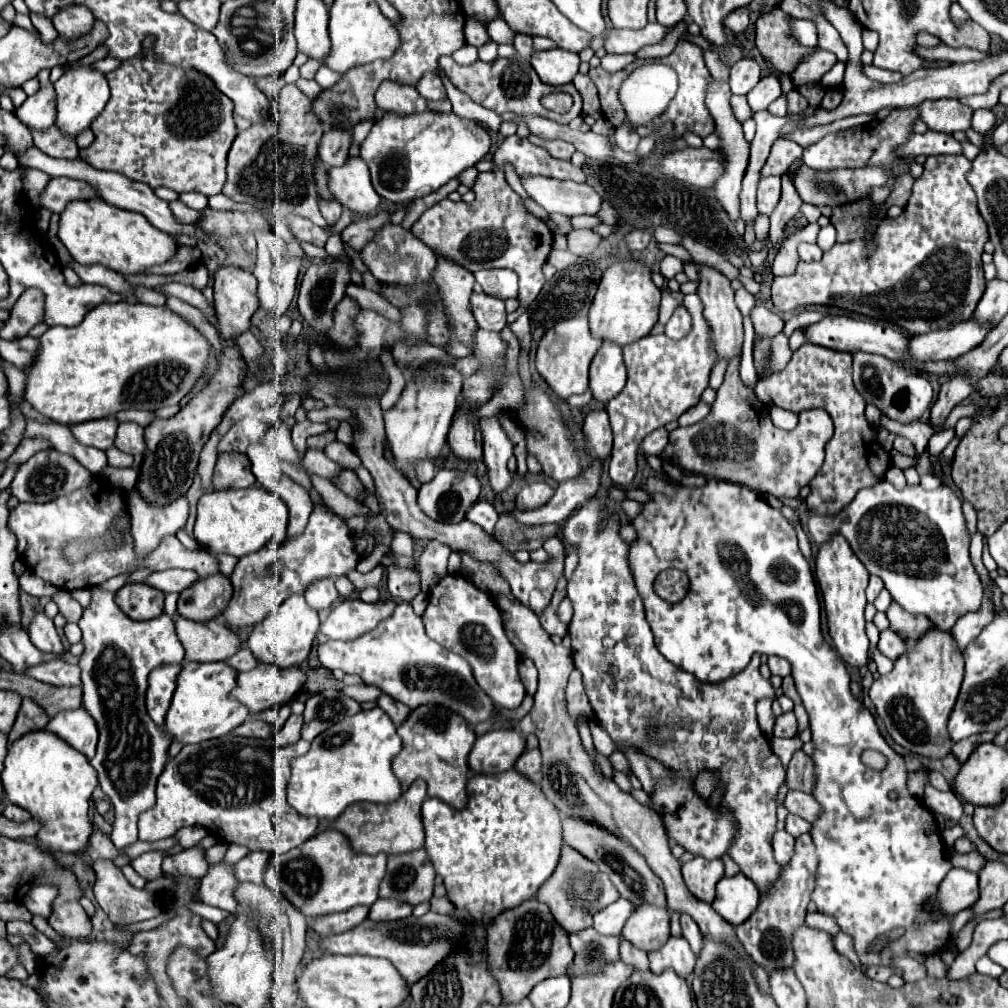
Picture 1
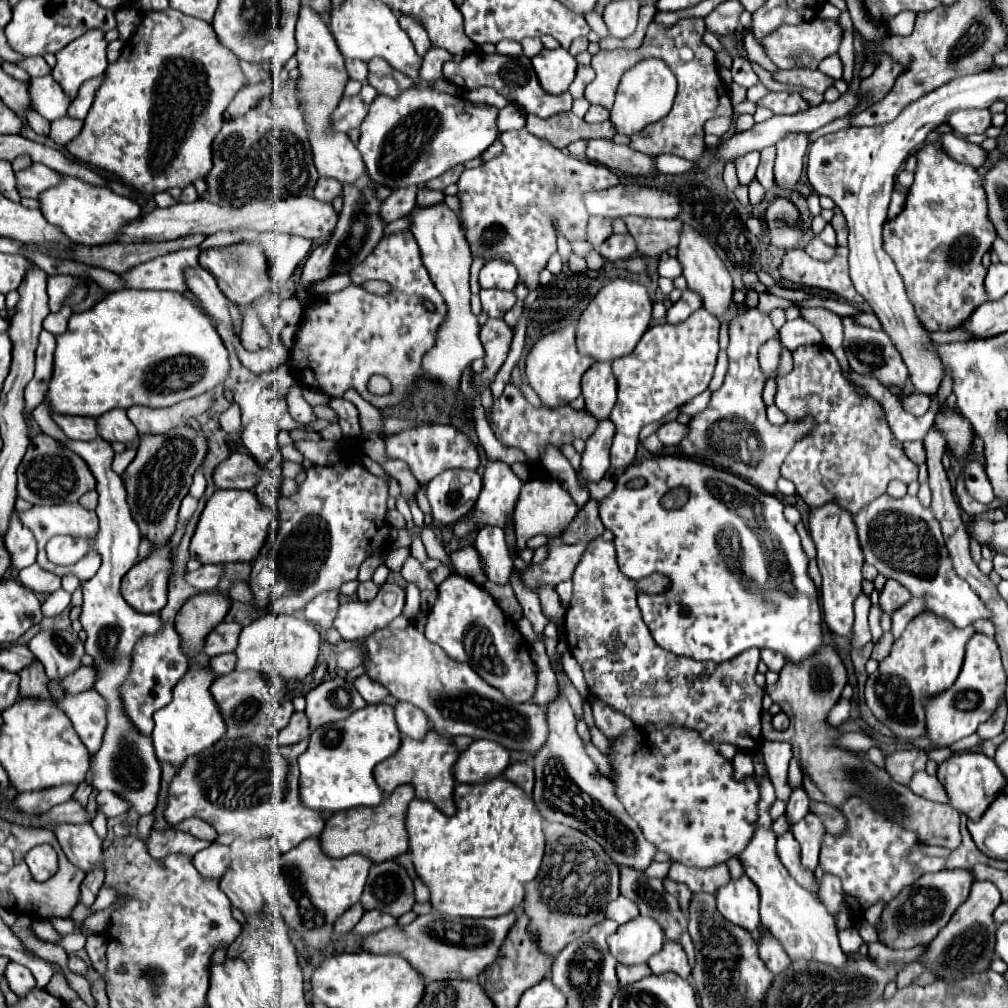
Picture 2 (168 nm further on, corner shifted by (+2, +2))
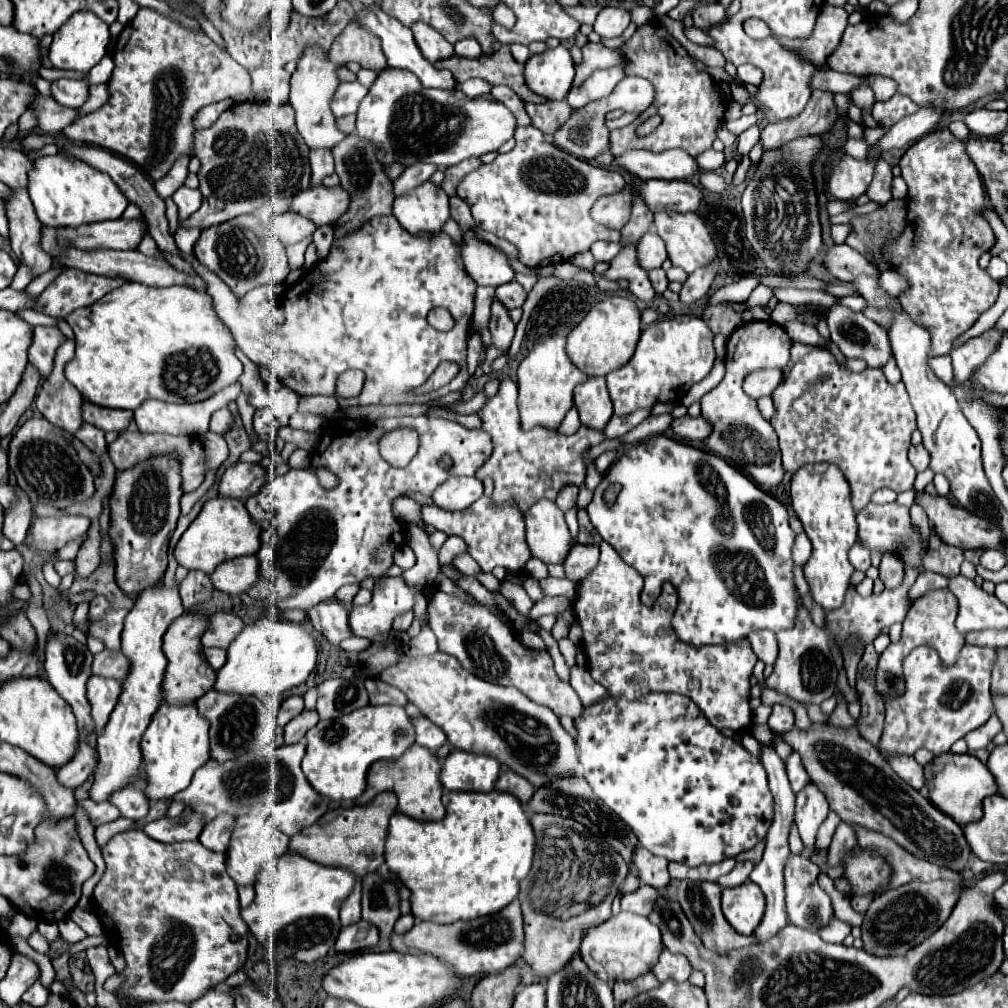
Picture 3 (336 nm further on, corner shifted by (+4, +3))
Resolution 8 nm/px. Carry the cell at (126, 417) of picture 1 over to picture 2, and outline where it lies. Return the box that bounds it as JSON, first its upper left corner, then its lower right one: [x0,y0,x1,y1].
[127,392,213,434]

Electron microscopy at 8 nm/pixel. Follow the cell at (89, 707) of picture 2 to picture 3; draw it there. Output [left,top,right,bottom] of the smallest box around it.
[87,677,119,731]

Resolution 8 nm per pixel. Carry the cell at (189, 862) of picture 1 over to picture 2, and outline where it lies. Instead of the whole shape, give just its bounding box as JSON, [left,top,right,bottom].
[147,828,211,858]

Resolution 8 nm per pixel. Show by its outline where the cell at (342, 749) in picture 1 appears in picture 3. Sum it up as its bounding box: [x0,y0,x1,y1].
[303,705,415,801]

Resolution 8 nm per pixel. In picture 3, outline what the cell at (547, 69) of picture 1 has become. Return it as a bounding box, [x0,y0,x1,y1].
[525,45,575,101]

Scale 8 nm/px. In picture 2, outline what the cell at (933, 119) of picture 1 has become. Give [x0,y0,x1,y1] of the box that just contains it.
[947,110,991,136]

